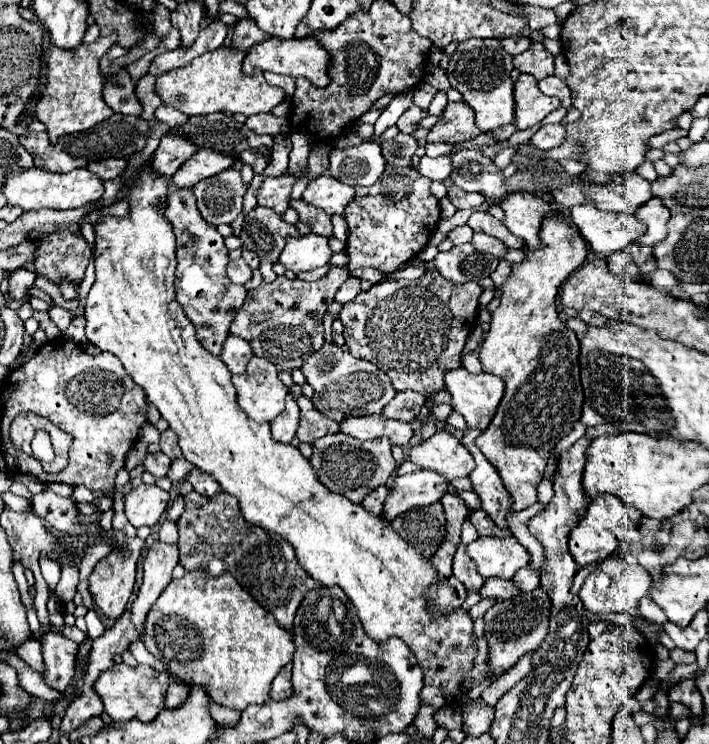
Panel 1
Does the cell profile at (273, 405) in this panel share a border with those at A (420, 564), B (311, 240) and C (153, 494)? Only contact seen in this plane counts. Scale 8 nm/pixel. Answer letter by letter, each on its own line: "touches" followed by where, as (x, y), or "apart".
A: touches (240, 406)
B: apart
C: apart

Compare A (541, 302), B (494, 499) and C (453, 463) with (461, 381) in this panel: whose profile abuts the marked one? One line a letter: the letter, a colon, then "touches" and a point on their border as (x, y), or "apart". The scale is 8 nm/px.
A: touches (500, 400)
B: touches (474, 427)
C: apart

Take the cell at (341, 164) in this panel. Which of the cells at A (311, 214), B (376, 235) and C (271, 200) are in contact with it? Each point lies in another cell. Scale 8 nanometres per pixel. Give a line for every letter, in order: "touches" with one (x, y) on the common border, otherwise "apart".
A: apart
B: touches (374, 182)
C: apart

